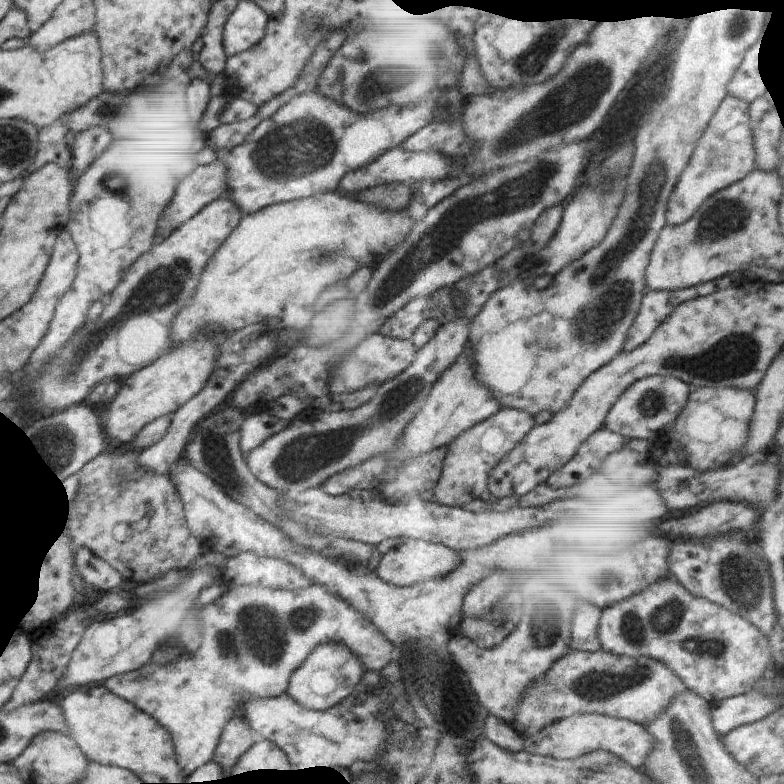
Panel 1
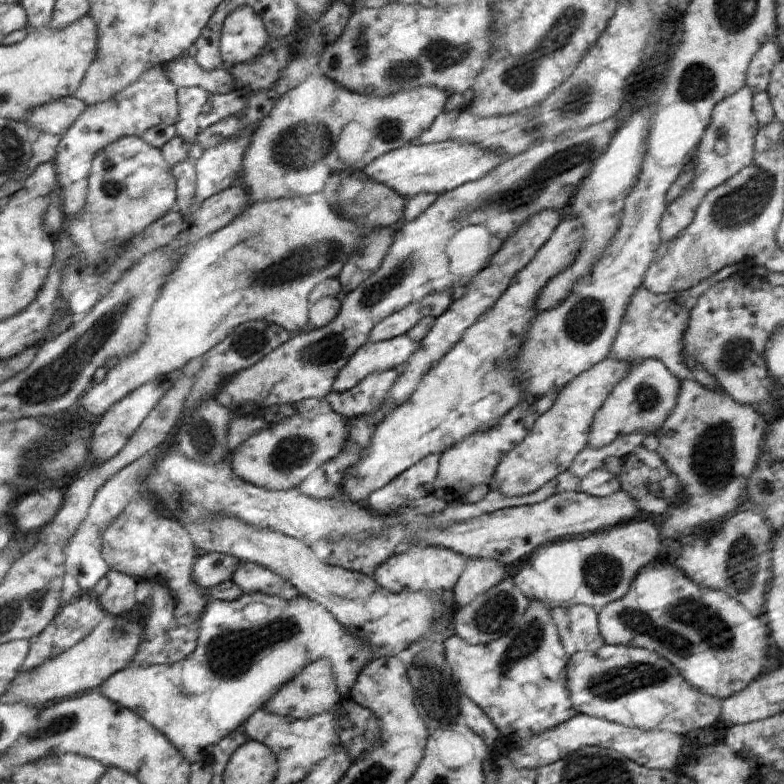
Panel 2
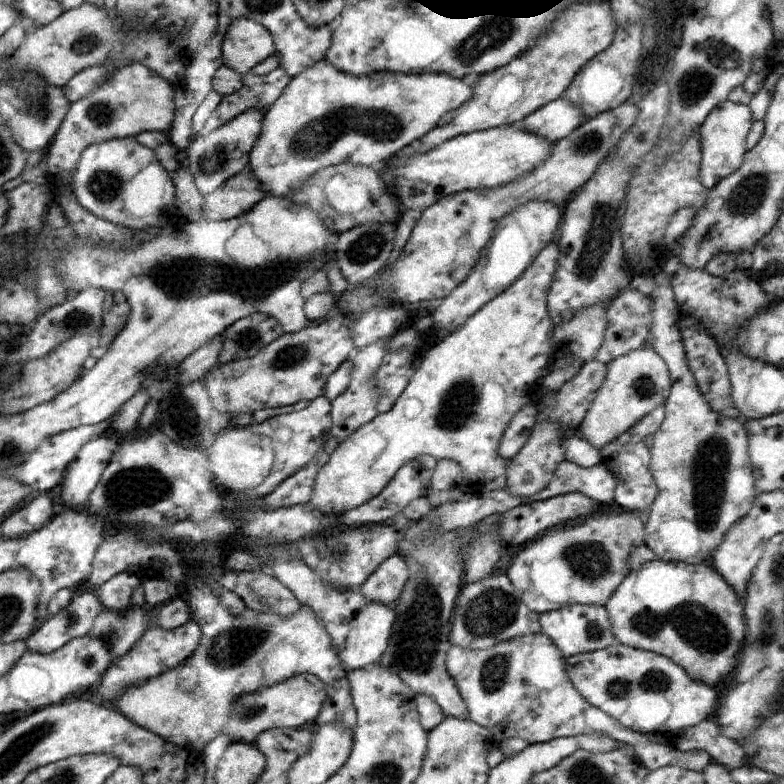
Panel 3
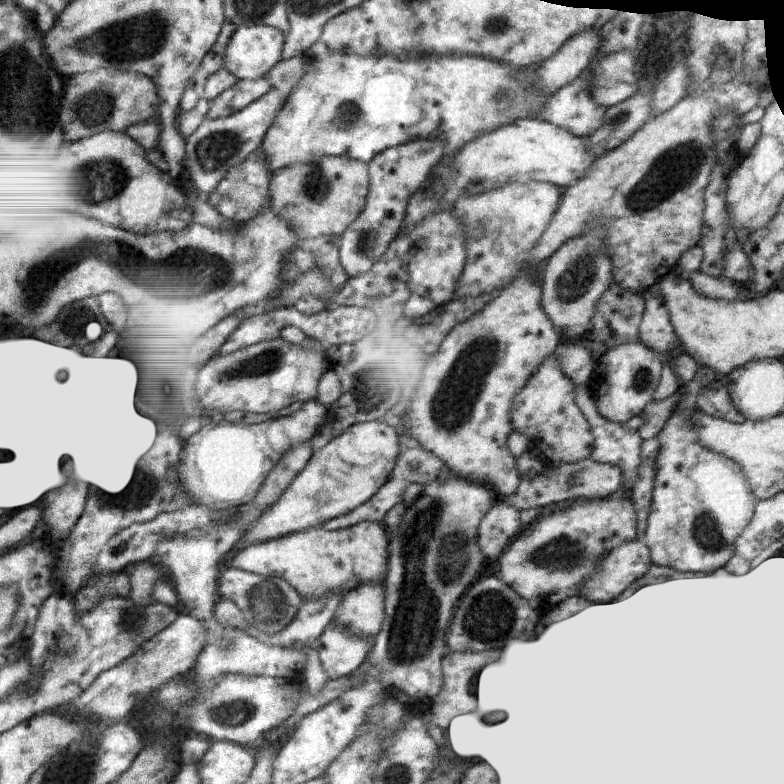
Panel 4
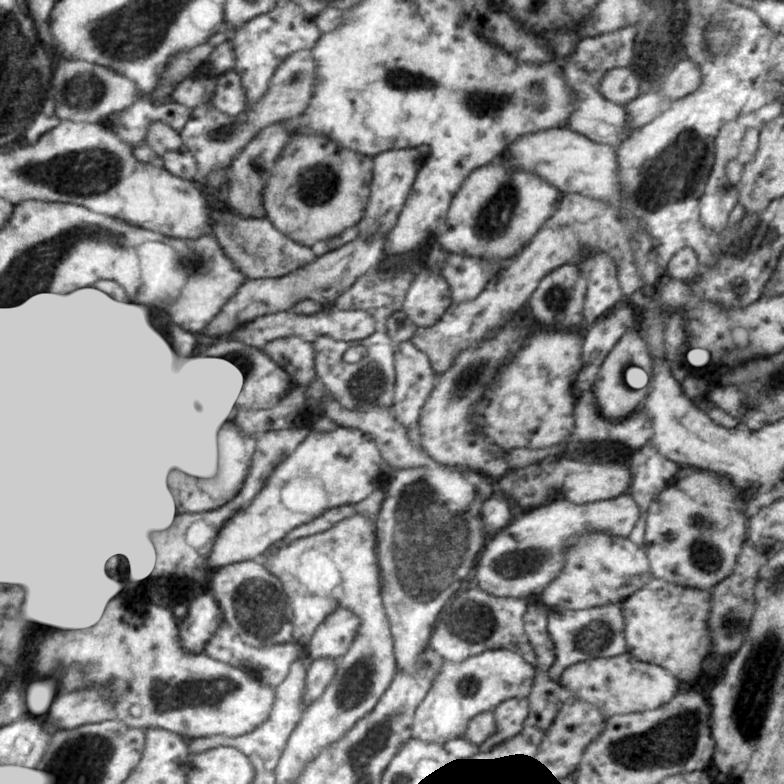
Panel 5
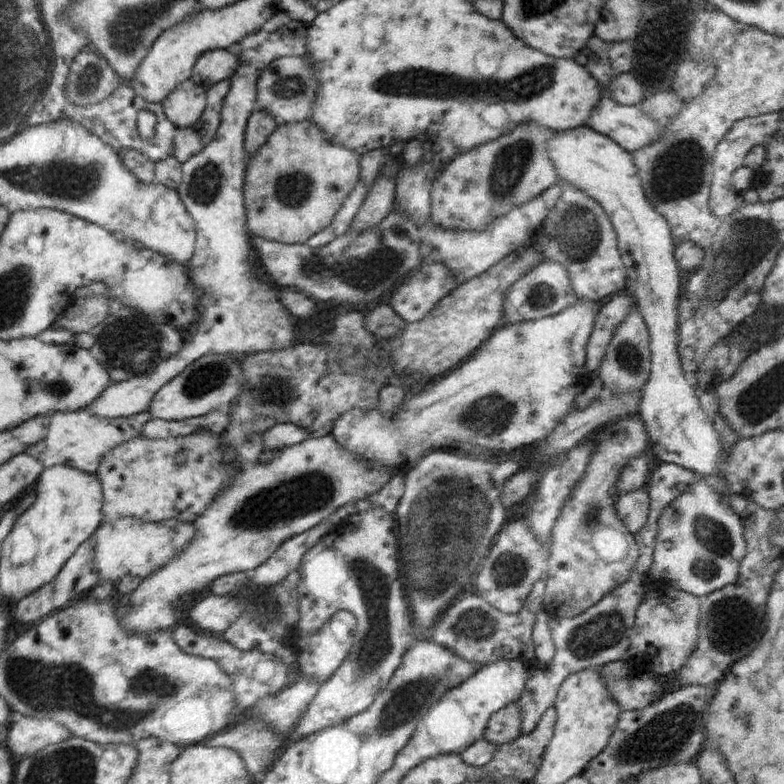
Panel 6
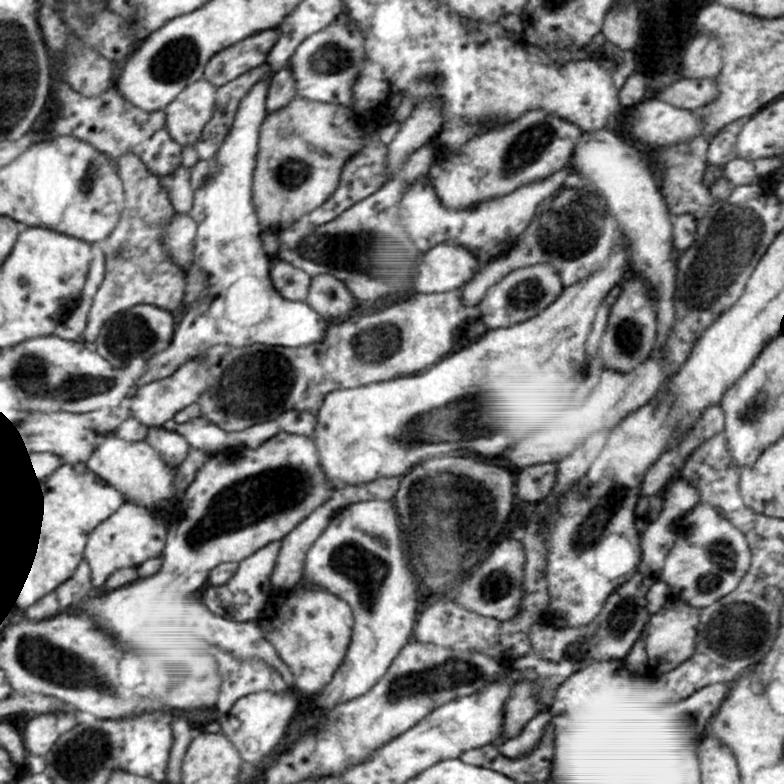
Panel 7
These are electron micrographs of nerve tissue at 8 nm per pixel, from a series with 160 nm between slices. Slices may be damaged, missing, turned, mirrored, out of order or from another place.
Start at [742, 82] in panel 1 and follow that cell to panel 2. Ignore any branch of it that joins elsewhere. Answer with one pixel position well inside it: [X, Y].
[759, 71]

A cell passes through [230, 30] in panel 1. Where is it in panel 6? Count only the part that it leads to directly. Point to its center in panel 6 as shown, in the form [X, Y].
[241, 316]

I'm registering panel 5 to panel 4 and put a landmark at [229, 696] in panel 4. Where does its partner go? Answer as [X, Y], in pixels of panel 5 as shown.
[234, 698]

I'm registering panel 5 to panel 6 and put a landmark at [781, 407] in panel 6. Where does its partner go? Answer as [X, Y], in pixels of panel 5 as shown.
[772, 407]

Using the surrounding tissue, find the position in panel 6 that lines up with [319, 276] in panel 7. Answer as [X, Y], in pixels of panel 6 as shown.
[323, 295]

